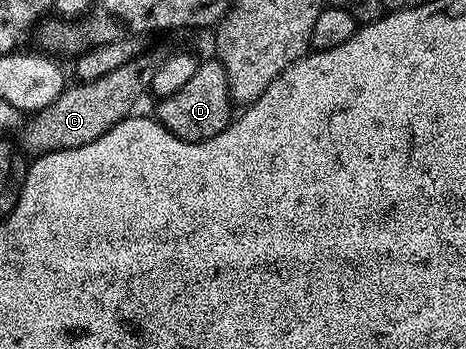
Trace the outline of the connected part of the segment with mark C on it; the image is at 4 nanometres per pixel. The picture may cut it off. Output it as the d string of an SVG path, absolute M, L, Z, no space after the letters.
M140 57L121 65L121 69L113 69L105 73L105 77L97 77L88 83L76 82L76 87L64 86L57 101L53 101L53 105L34 112L28 118L31 120L28 123L26 120L18 128L18 146L28 156L38 157L48 155L51 151L64 151L89 145L89 141L97 141L101 133L105 133L113 125L128 118L136 110L134 107L139 94L142 91L146 92L151 86L152 70L152 60Z

